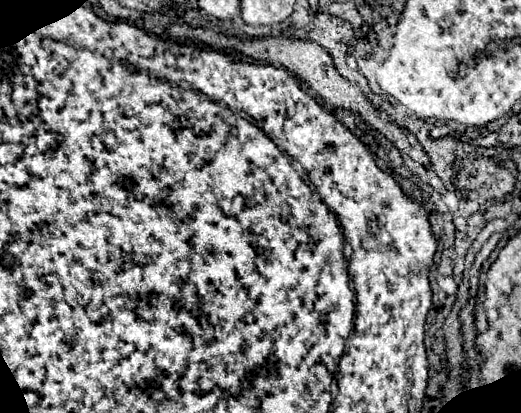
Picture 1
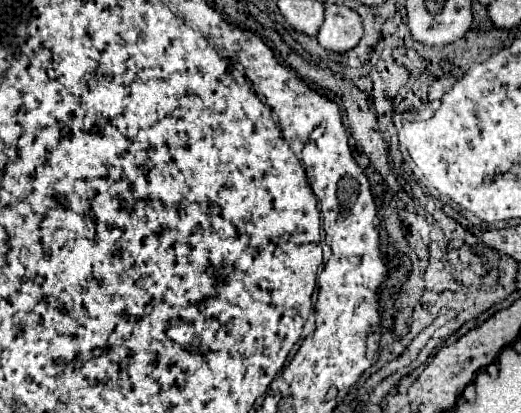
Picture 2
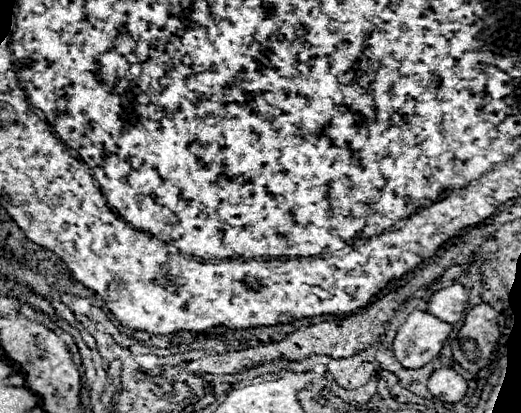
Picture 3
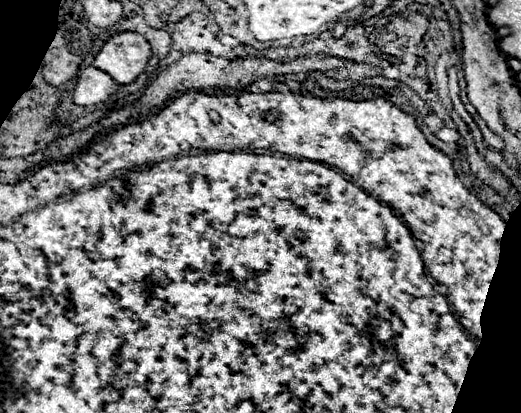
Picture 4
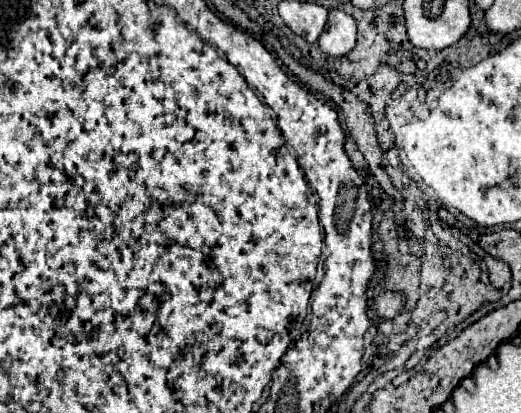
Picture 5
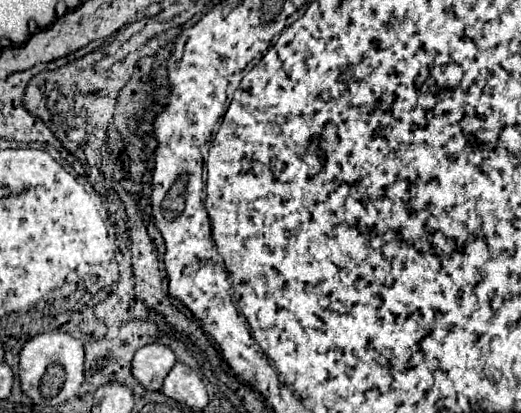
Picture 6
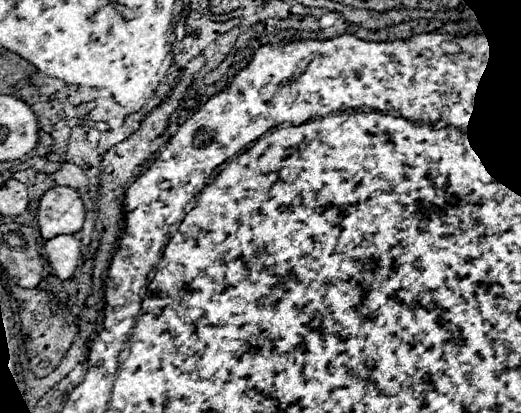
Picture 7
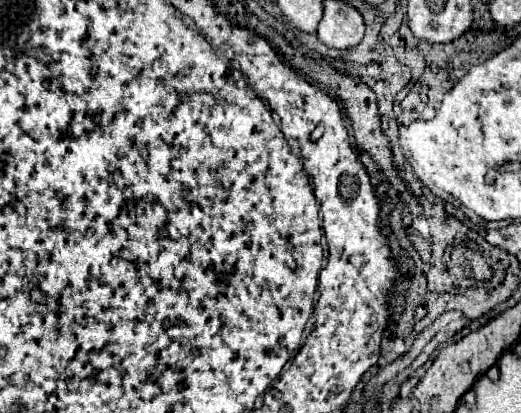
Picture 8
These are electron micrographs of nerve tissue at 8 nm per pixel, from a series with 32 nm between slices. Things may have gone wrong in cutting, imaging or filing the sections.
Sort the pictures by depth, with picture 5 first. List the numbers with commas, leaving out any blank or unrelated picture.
5, 6, 2, 8, 7, 4, 1, 3

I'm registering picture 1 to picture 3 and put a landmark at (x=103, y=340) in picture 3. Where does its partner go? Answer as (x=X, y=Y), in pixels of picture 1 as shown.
(x=463, y=246)

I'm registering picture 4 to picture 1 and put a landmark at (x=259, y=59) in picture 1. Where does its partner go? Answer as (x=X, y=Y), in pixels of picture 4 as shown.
(x=158, y=101)

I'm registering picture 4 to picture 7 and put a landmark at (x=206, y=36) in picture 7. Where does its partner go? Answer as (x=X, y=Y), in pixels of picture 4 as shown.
(x=354, y=54)

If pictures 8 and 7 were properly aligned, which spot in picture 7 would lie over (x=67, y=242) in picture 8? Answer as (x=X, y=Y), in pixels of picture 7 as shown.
(x=375, y=366)

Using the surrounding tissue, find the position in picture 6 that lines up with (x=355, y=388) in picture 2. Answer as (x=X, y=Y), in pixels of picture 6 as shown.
(x=200, y=11)

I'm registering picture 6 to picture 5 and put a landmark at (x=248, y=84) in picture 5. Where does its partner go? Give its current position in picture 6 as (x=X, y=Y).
(x=251, y=329)

